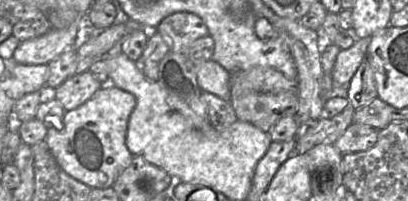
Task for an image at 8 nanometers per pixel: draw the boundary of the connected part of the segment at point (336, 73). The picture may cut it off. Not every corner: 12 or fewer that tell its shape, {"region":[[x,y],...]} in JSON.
{"region":[[371,37],[340,49],[331,96],[347,97],[350,80],[366,60]]}

